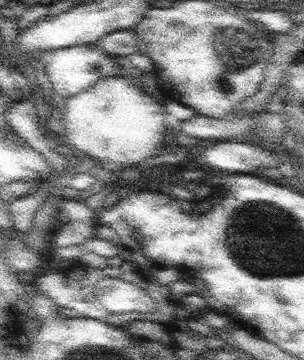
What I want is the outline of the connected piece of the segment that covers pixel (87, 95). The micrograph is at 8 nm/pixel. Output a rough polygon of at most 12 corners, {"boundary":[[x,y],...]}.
{"boundary":[[123,75],[66,99],[62,123],[95,172],[160,156],[164,101]]}

